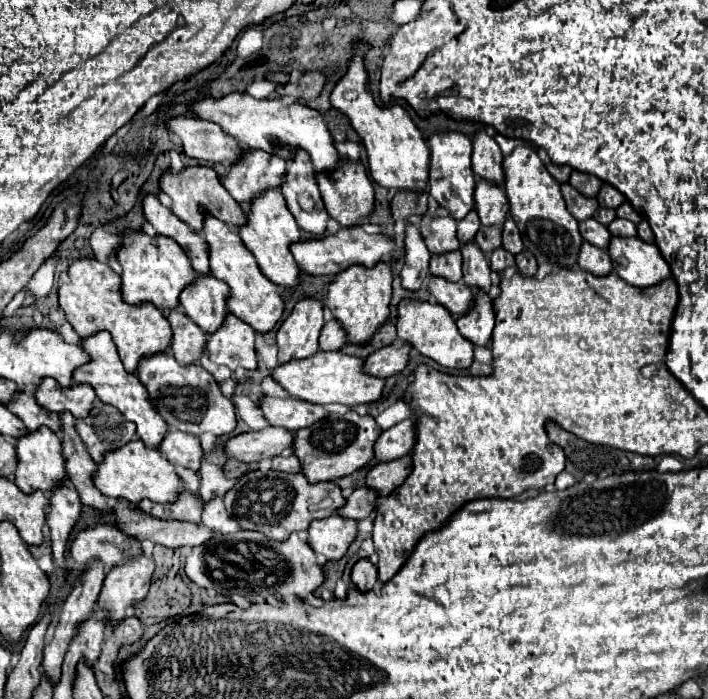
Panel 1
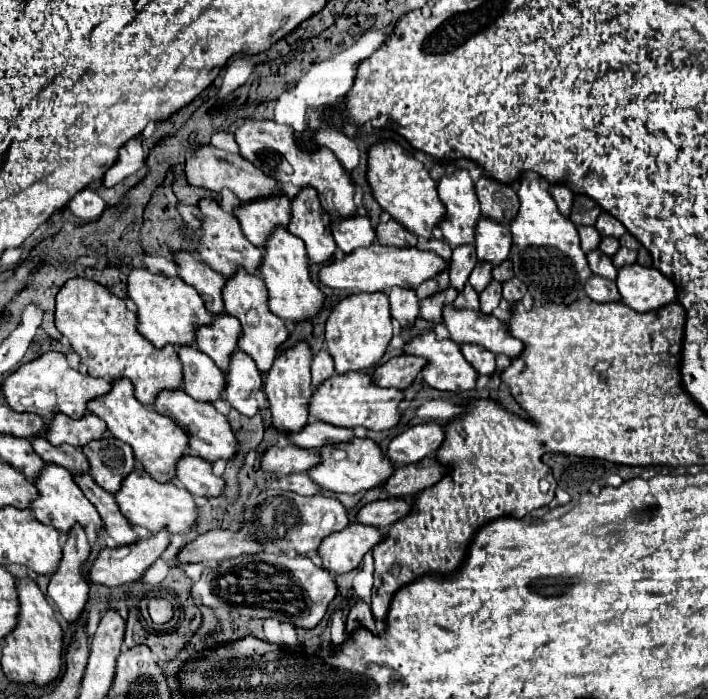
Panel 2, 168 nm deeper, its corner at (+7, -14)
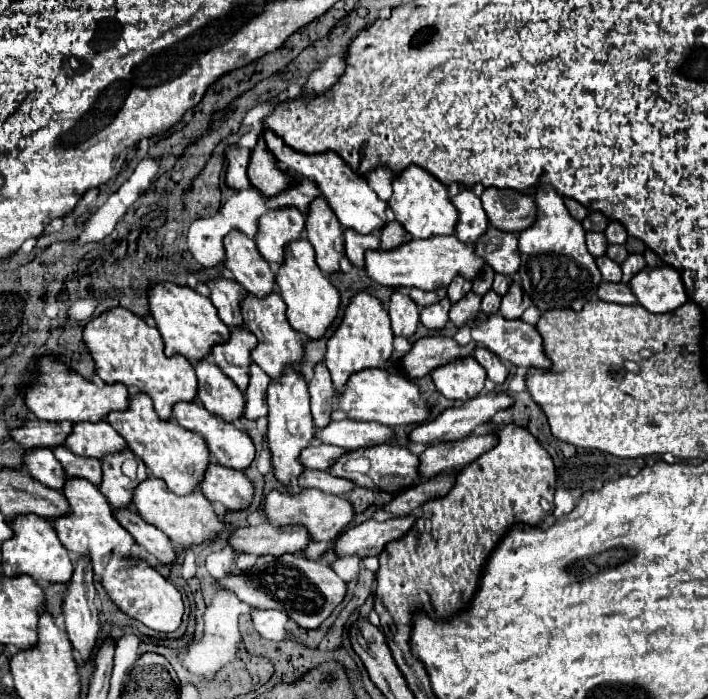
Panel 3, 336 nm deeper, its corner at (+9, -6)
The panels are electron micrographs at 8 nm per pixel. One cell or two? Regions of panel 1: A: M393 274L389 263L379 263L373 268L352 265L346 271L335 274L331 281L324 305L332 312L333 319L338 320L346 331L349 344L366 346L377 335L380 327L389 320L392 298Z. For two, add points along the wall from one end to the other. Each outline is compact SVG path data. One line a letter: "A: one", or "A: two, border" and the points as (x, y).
A: one

